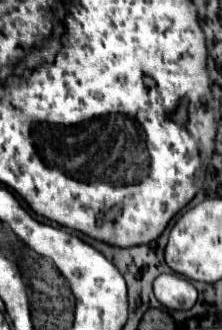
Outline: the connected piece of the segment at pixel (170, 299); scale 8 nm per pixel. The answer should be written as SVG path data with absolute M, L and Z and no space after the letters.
M160 274L154 280L154 296L170 310L190 310L198 300L190 280L178 274Z

